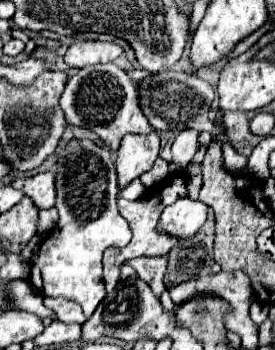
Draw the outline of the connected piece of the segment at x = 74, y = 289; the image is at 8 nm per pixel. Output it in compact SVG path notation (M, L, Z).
M73 137L57 153L55 165L57 225L43 237L39 253L31 259L31 285L47 297L67 297L83 307L87 317L105 297L101 257L107 247L125 247L131 239L127 221L117 211L117 173L111 153L87 137Z

